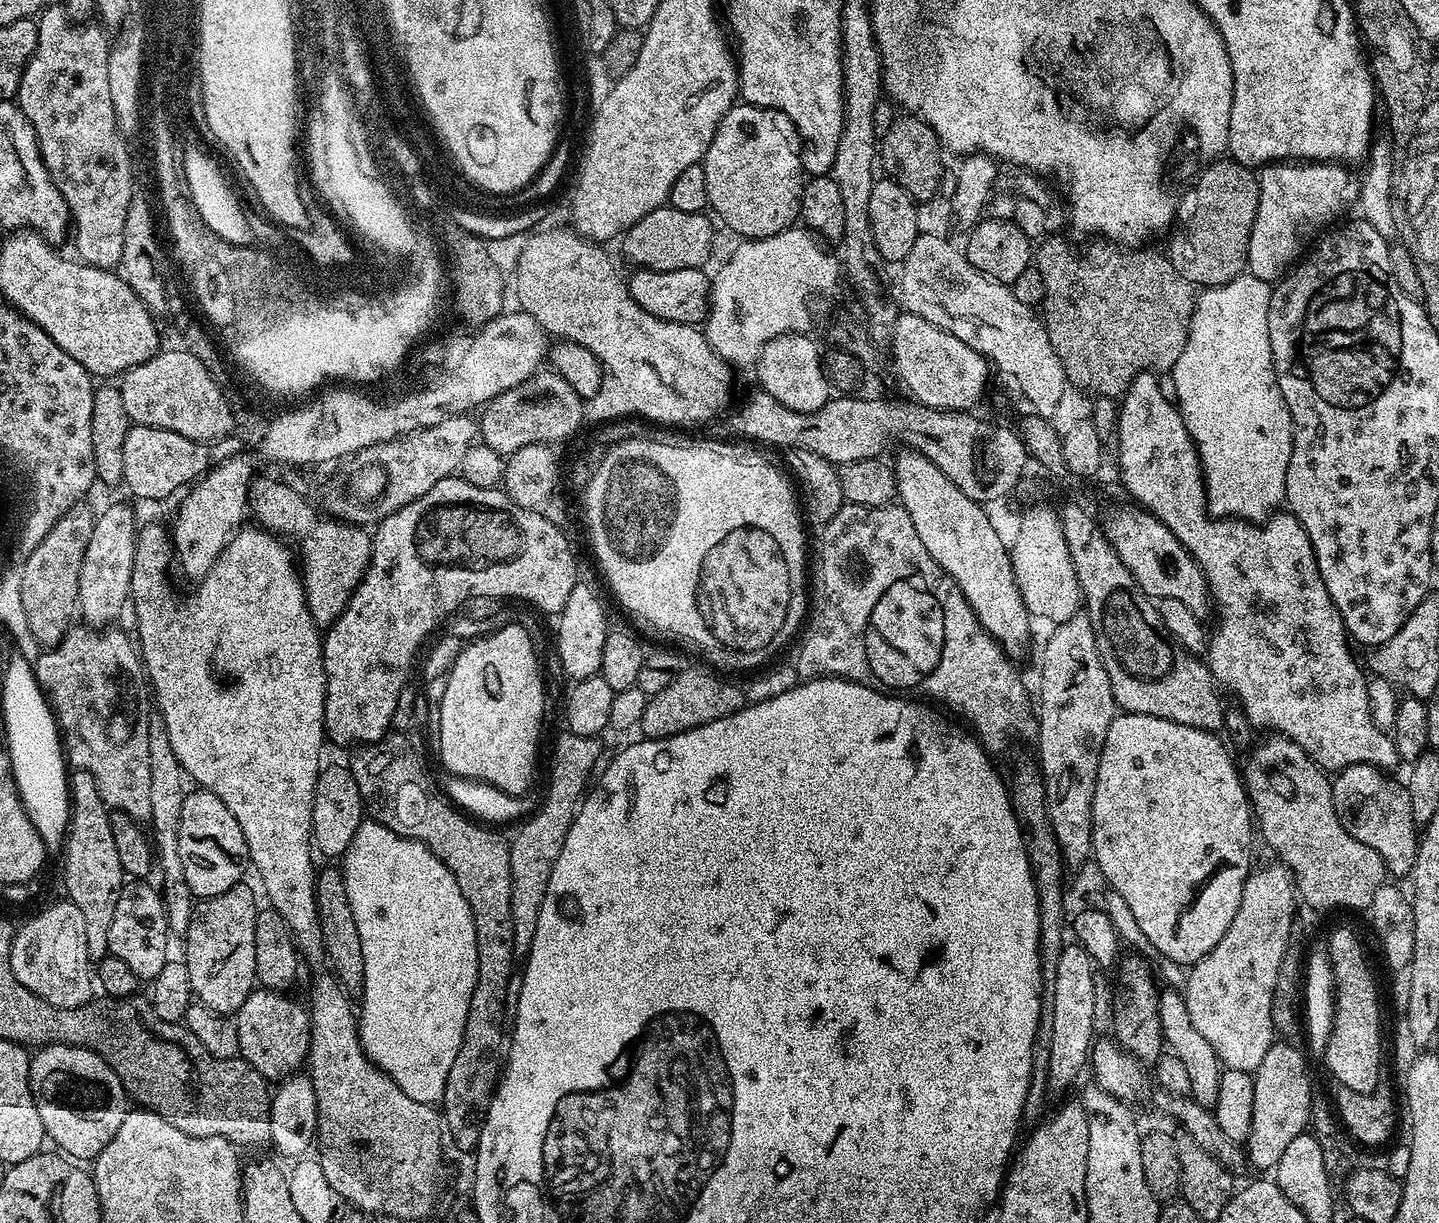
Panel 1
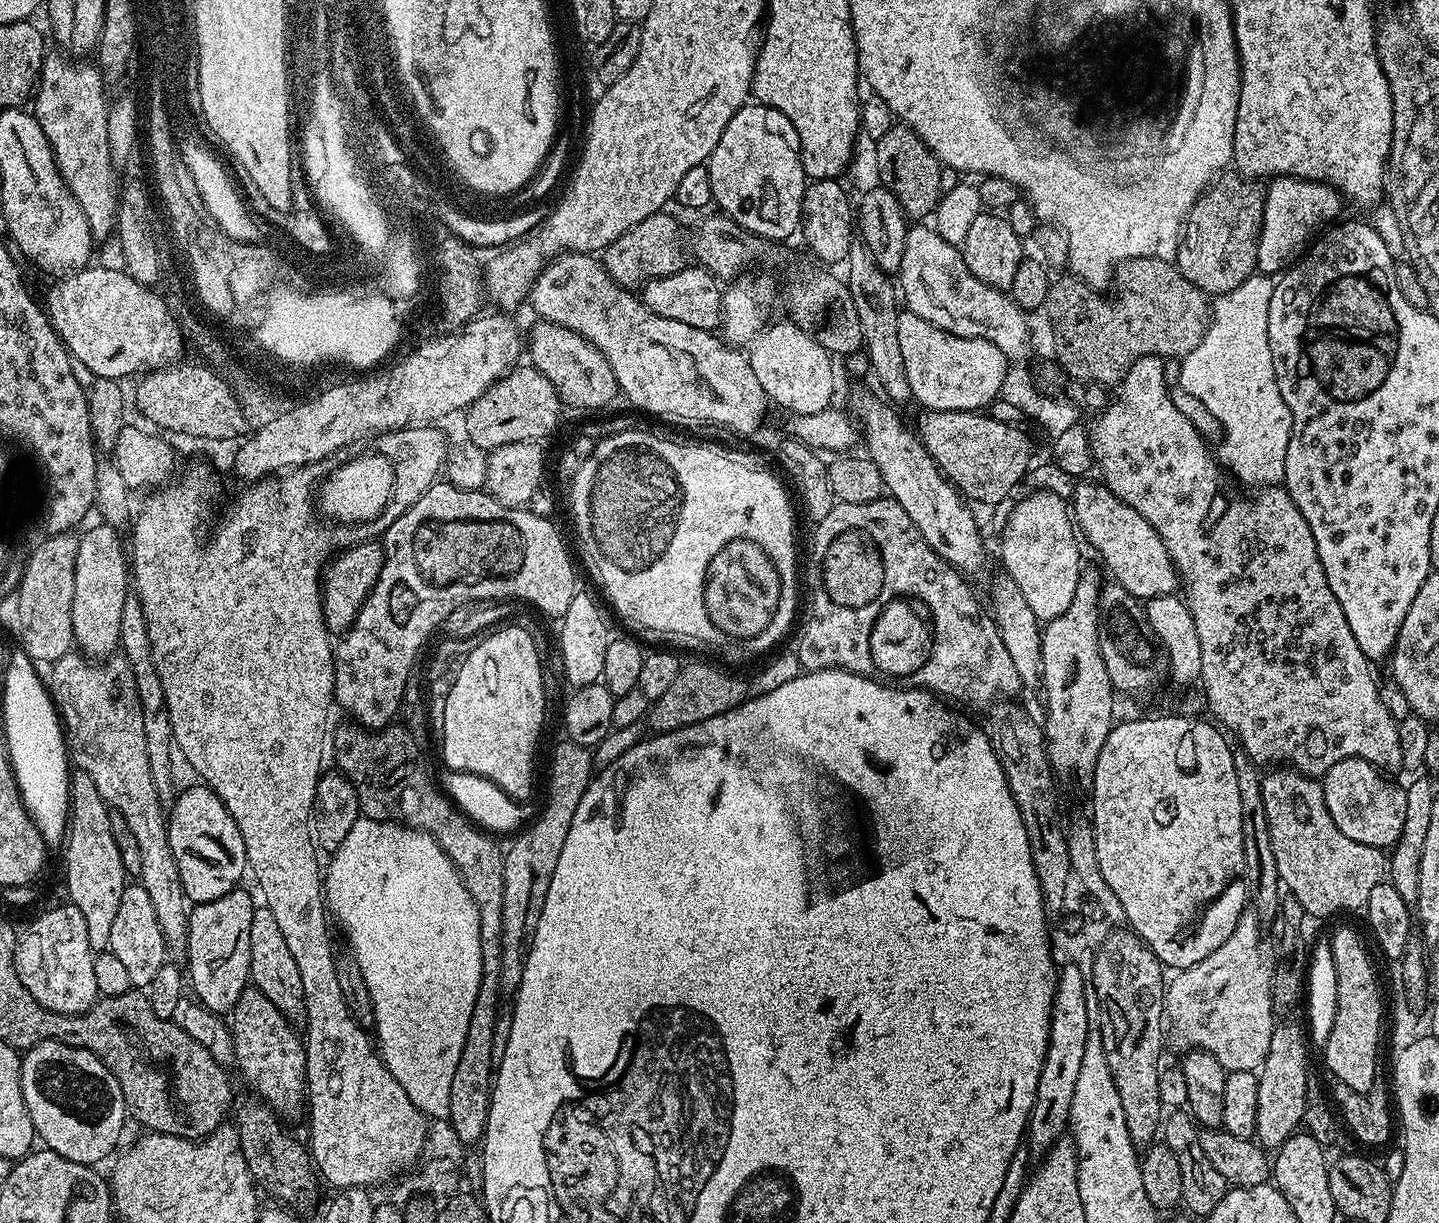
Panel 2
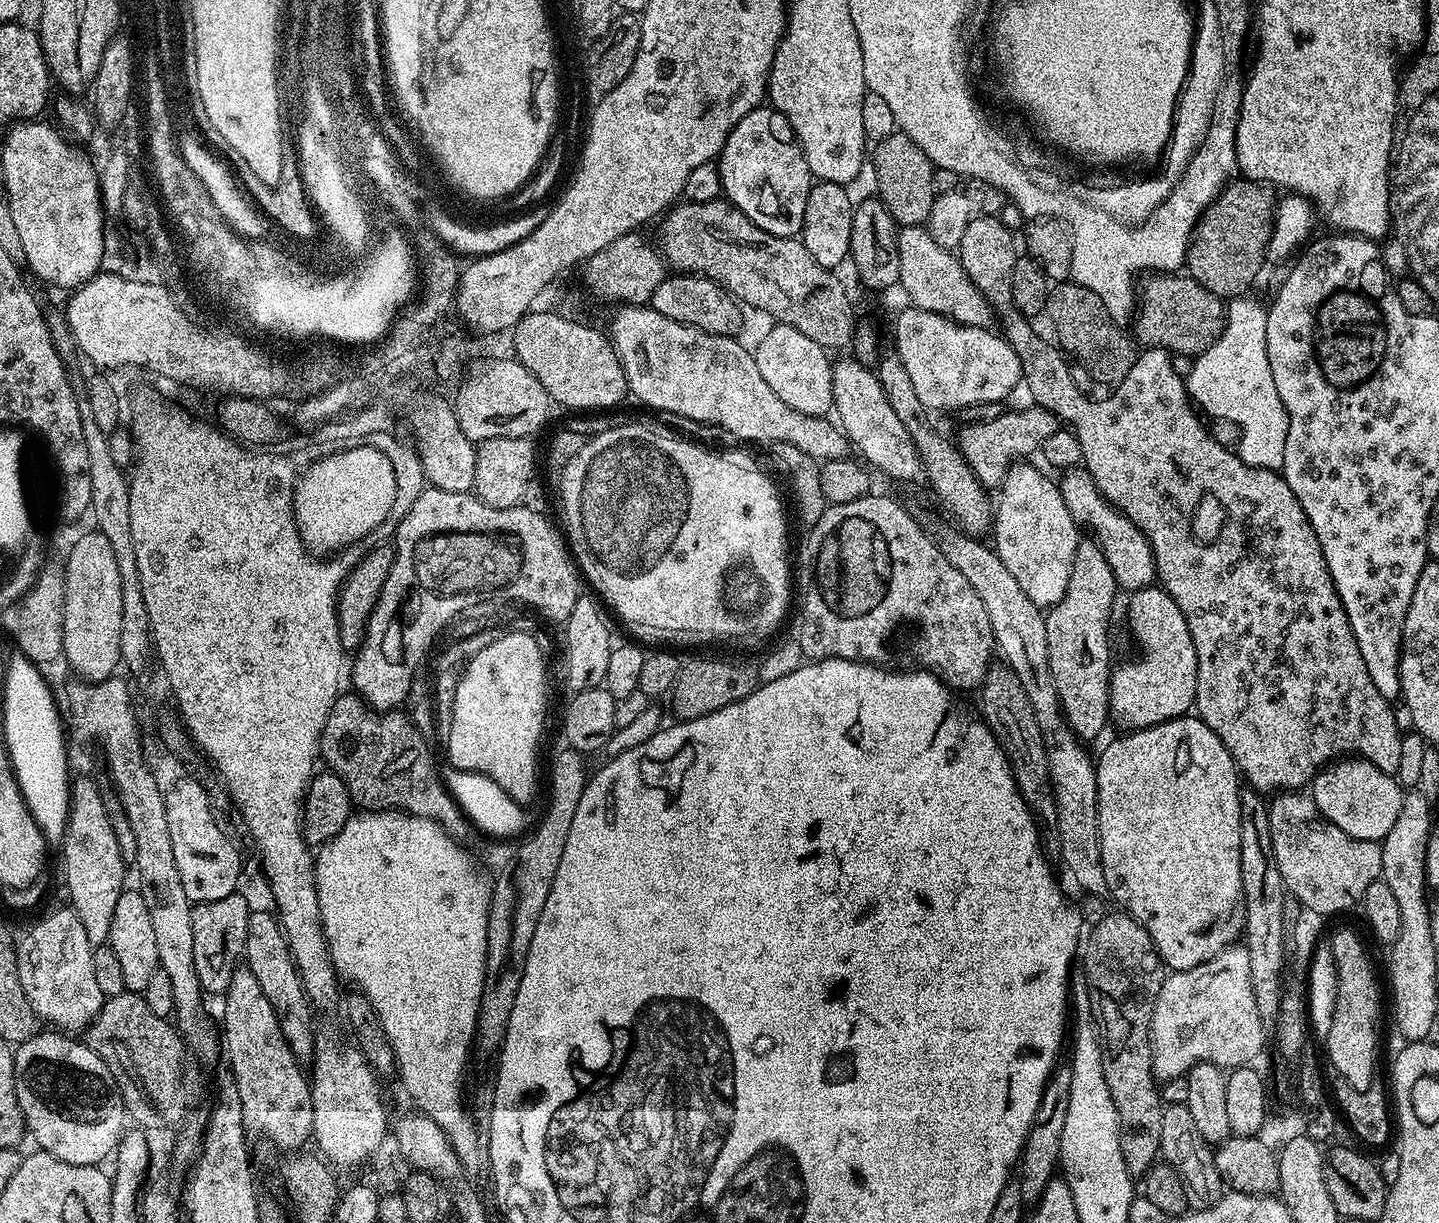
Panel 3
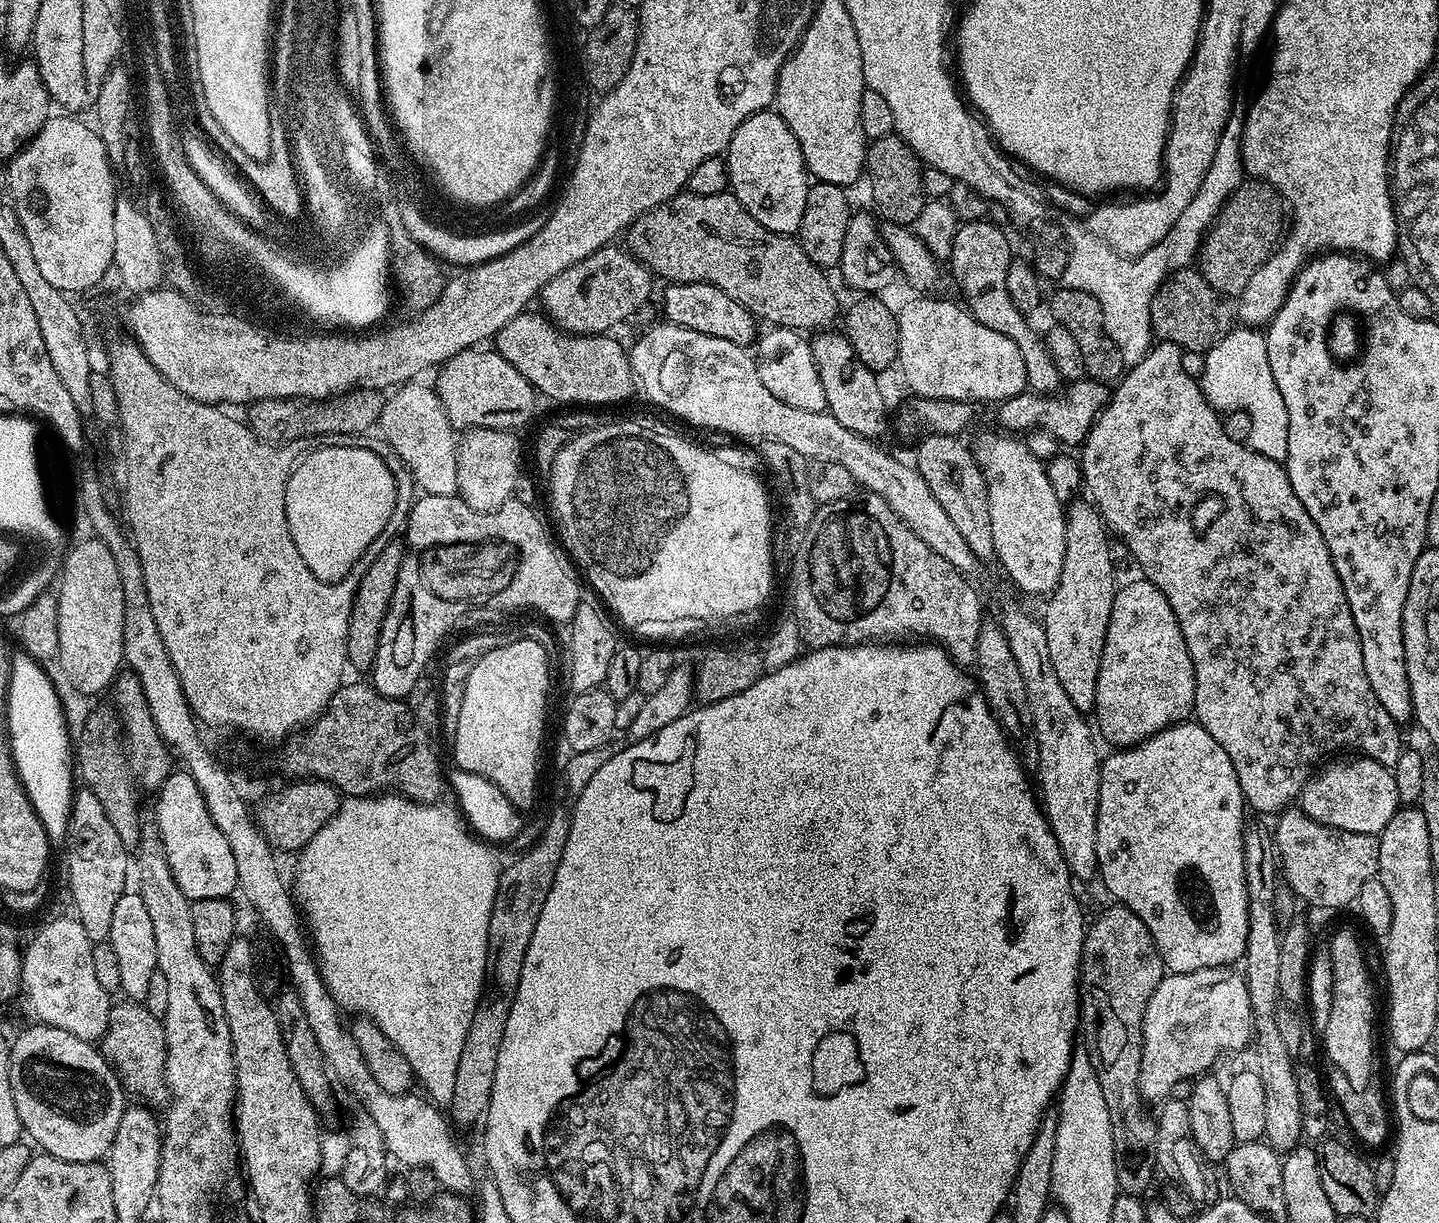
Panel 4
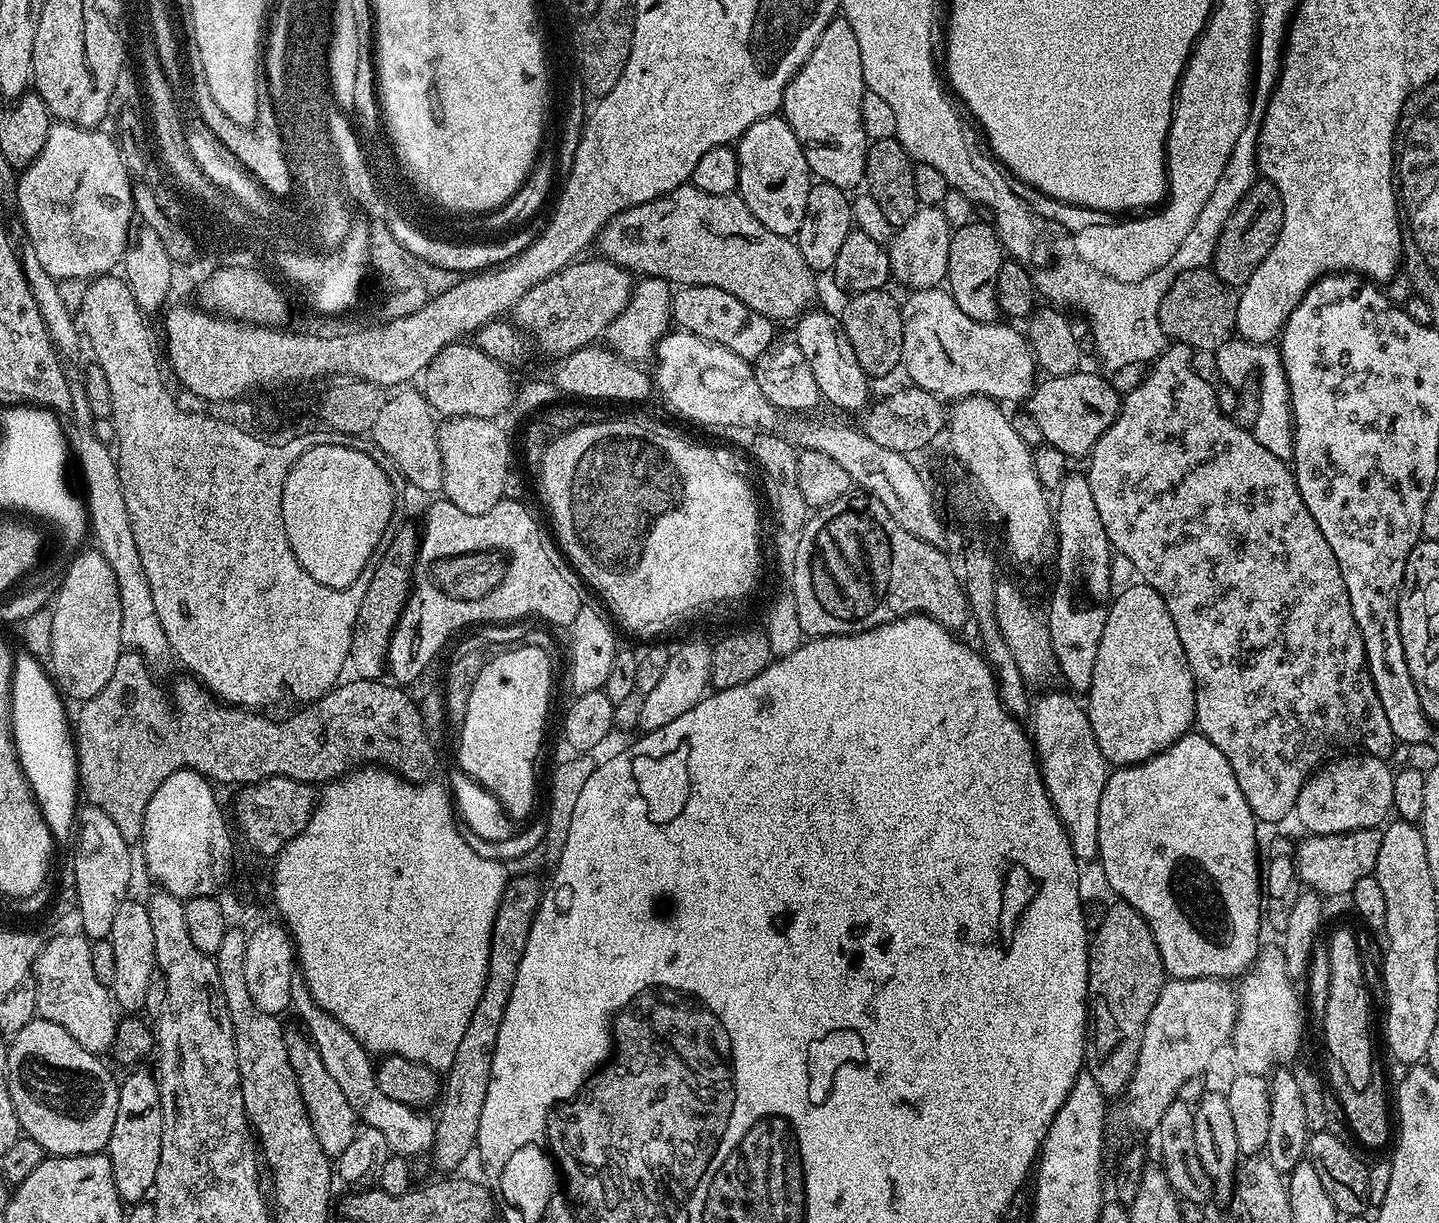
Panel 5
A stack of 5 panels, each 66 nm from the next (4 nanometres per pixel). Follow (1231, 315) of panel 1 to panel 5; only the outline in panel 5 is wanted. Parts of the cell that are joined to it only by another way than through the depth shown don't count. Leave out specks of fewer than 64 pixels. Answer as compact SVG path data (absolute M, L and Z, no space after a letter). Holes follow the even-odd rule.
M1233 338L1216 349L1214 359L1221 378L1228 384L1244 384L1251 372L1260 371L1260 388L1258 387L1260 409L1254 435L1258 442L1262 442L1262 446L1266 446L1266 450L1270 450L1270 454L1274 454L1279 460L1291 461L1294 427L1292 405L1288 399L1288 379L1279 355L1271 347L1263 344L1252 344L1248 340Z

